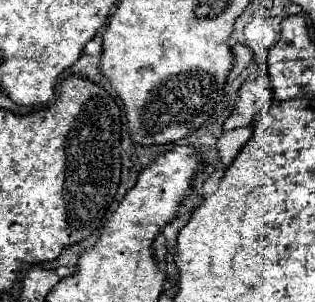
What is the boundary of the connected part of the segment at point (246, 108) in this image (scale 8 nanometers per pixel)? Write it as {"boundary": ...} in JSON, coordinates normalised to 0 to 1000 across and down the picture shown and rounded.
{"boundary":[[[825,228],[819,262],[800,275],[781,275],[756,301],[749,348],[724,394],[711,401],[711,434],[756,427],[756,421],[787,421],[806,414],[813,387],[851,368],[870,348],[870,321],[857,301],[857,268],[844,248],[844,228]]]}

